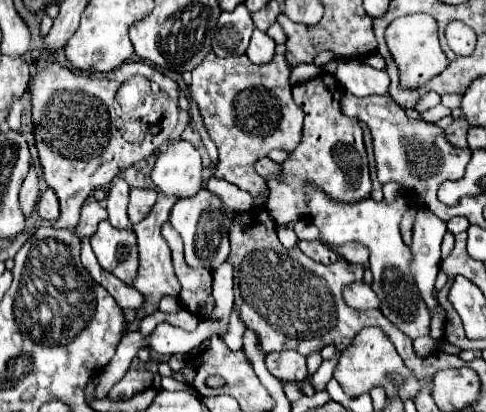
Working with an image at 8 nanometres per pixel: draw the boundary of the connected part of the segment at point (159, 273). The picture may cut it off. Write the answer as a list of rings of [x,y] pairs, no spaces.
[[[160,196],[156,206],[152,208],[150,216],[144,218],[142,222],[138,222],[138,224],[132,224],[132,232],[136,234],[136,246],[138,246],[138,256],[140,256],[140,268],[138,268],[136,280],[132,280],[130,286],[144,296],[144,304],[136,310],[136,318],[134,318],[134,322],[128,324],[124,334],[136,332],[140,328],[140,320],[158,310],[158,302],[160,302],[162,296],[178,296],[180,294],[180,282],[176,280],[176,274],[174,274],[174,268],[172,268],[170,248],[160,234],[162,224],[168,222],[168,216],[170,216],[170,210],[172,210],[174,202],[176,202],[176,198],[172,198],[172,196]]]

